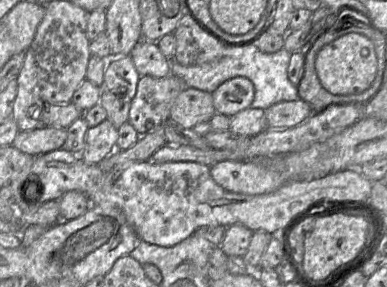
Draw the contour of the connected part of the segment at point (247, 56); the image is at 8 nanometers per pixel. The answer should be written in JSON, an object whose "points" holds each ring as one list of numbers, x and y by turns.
{"points":[[254,44,250,45,225,45,224,56,213,62,183,66,175,58,171,59,171,74,180,78,185,87,196,88,201,91,212,93,216,88,228,79,241,76,248,78,254,85,255,95,251,103,252,108,267,109,268,107,282,102,300,99,298,86,293,85,287,74,288,65,292,53,281,49,275,53,263,53]]}

